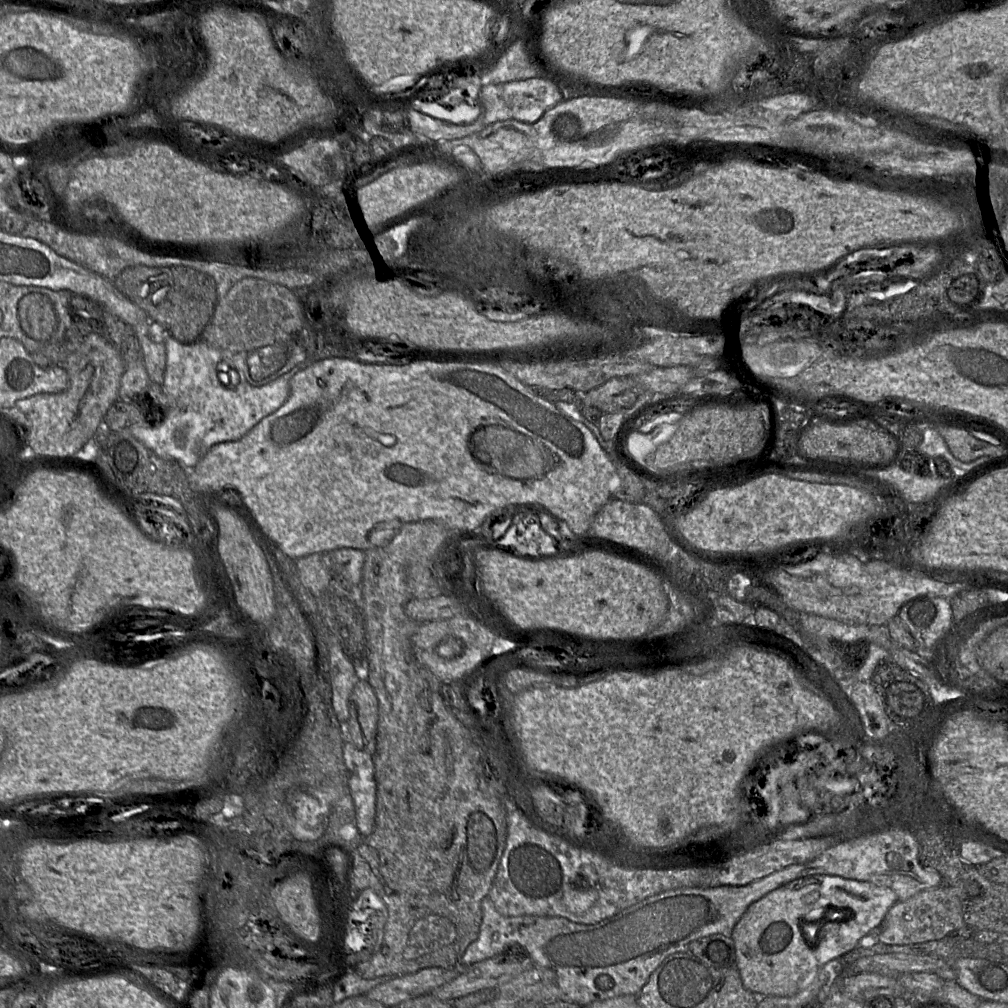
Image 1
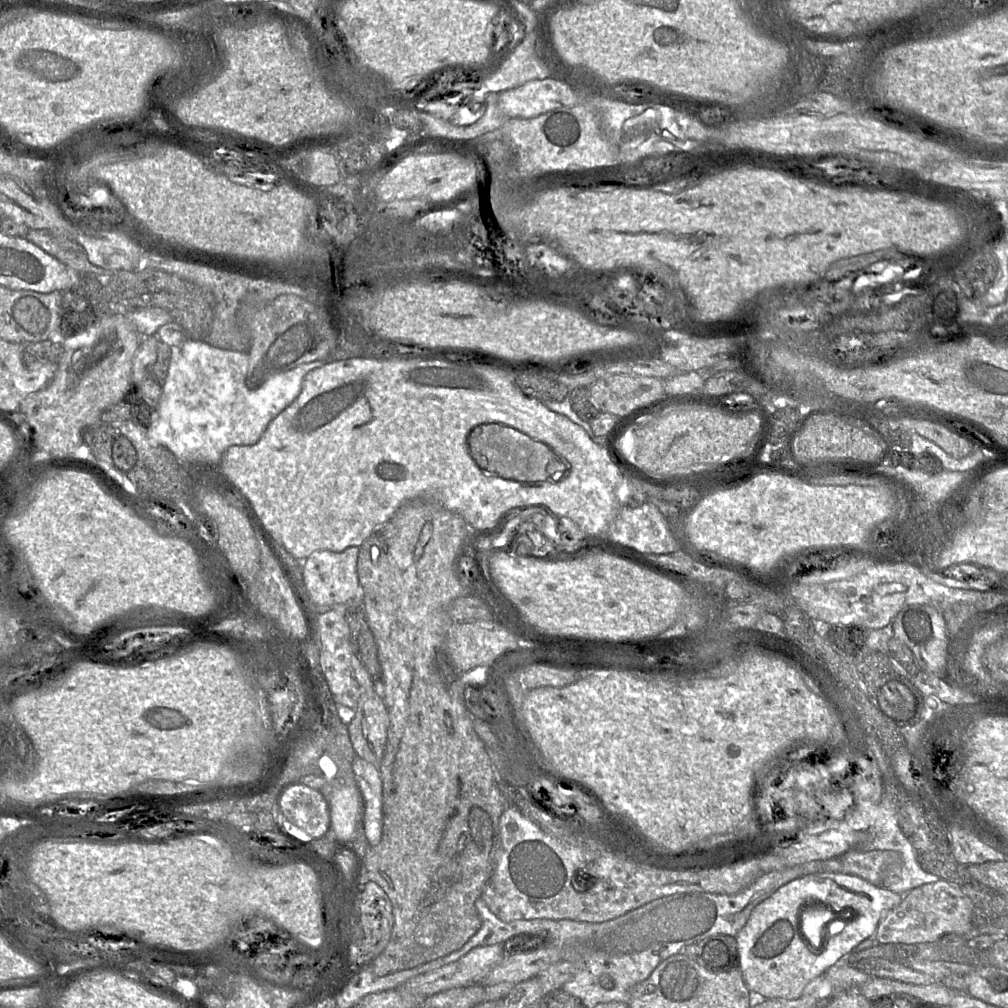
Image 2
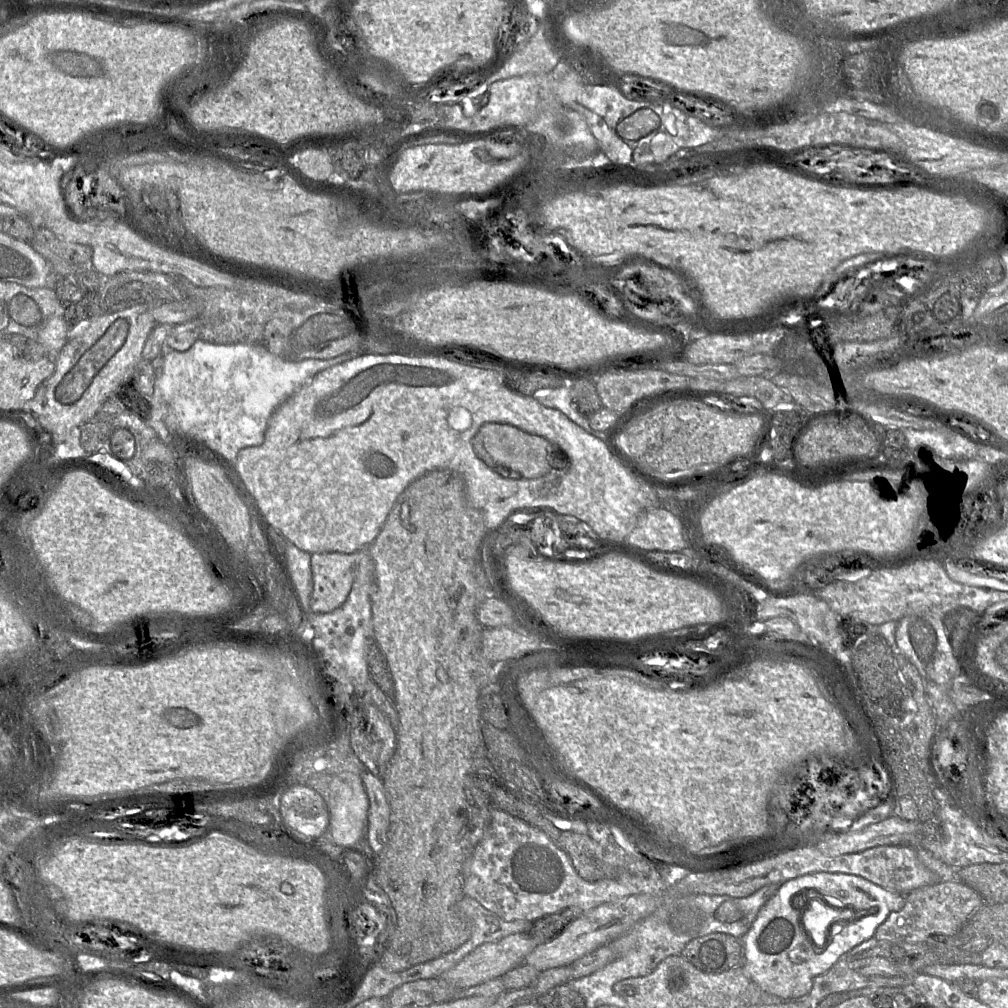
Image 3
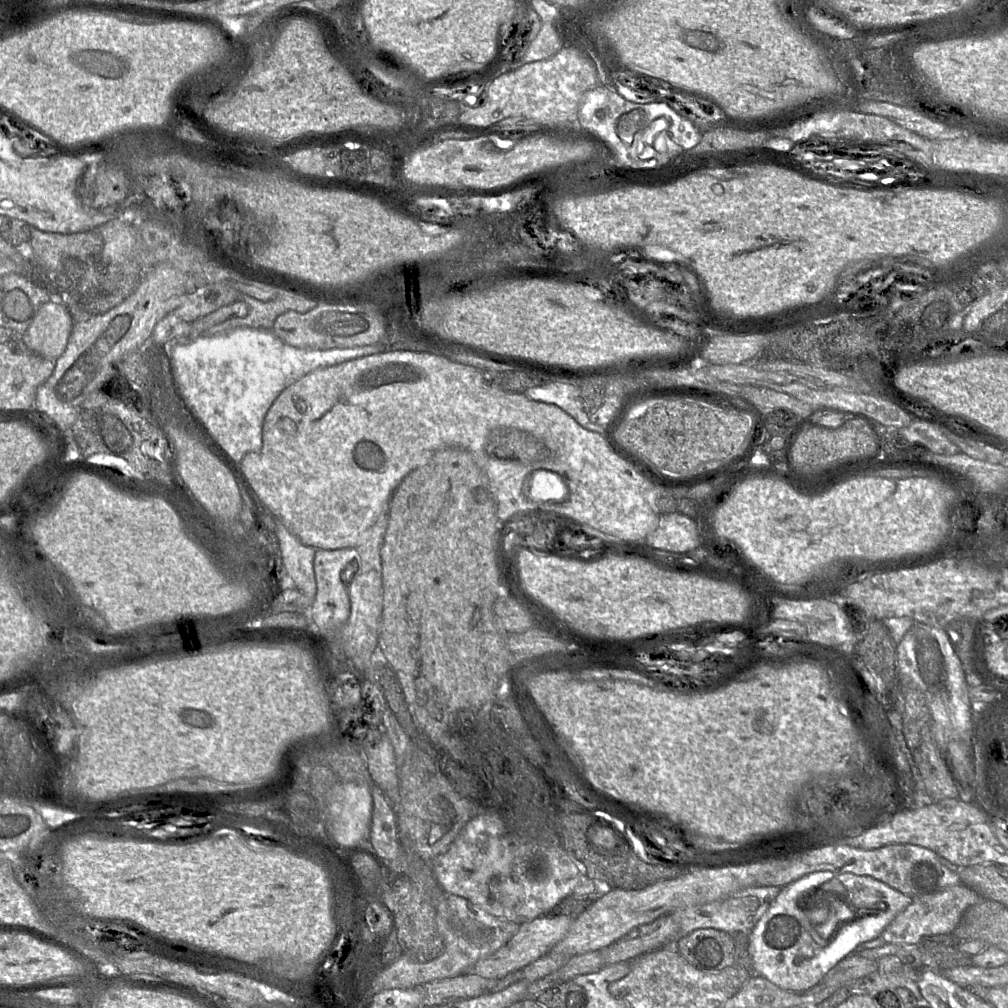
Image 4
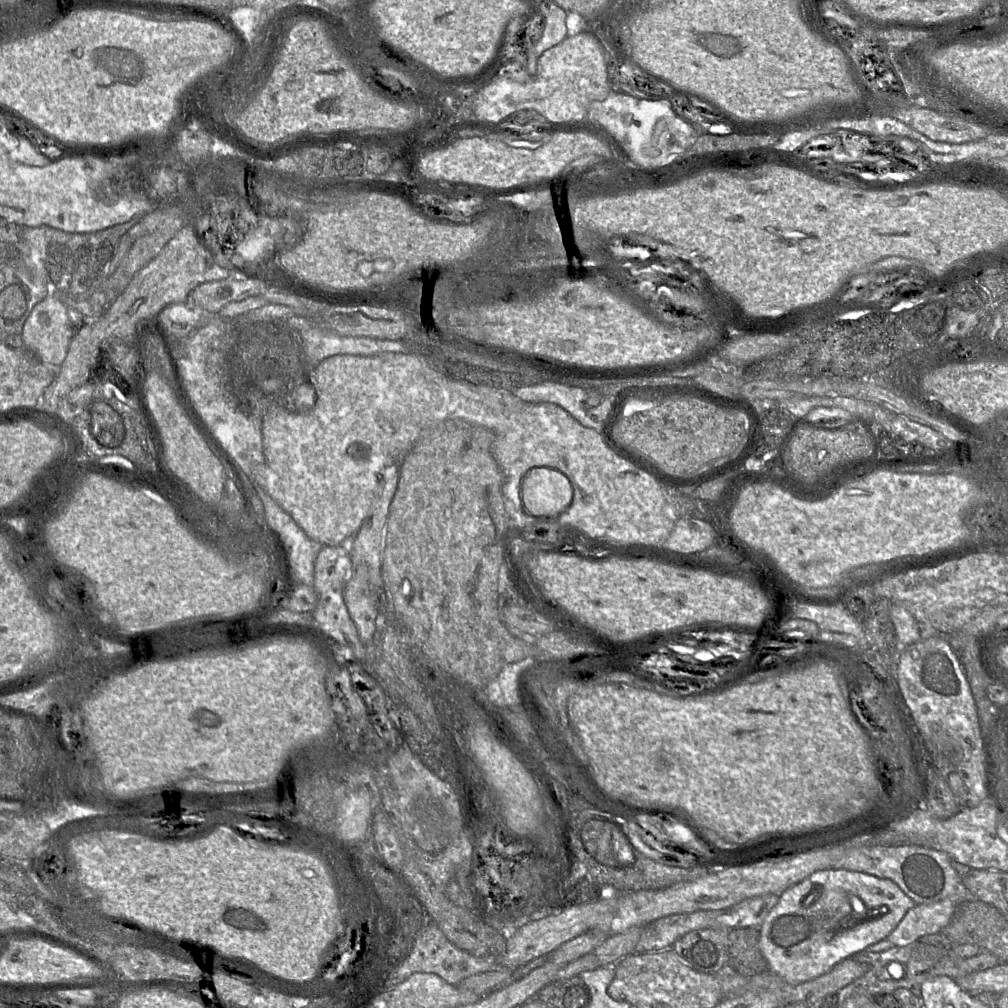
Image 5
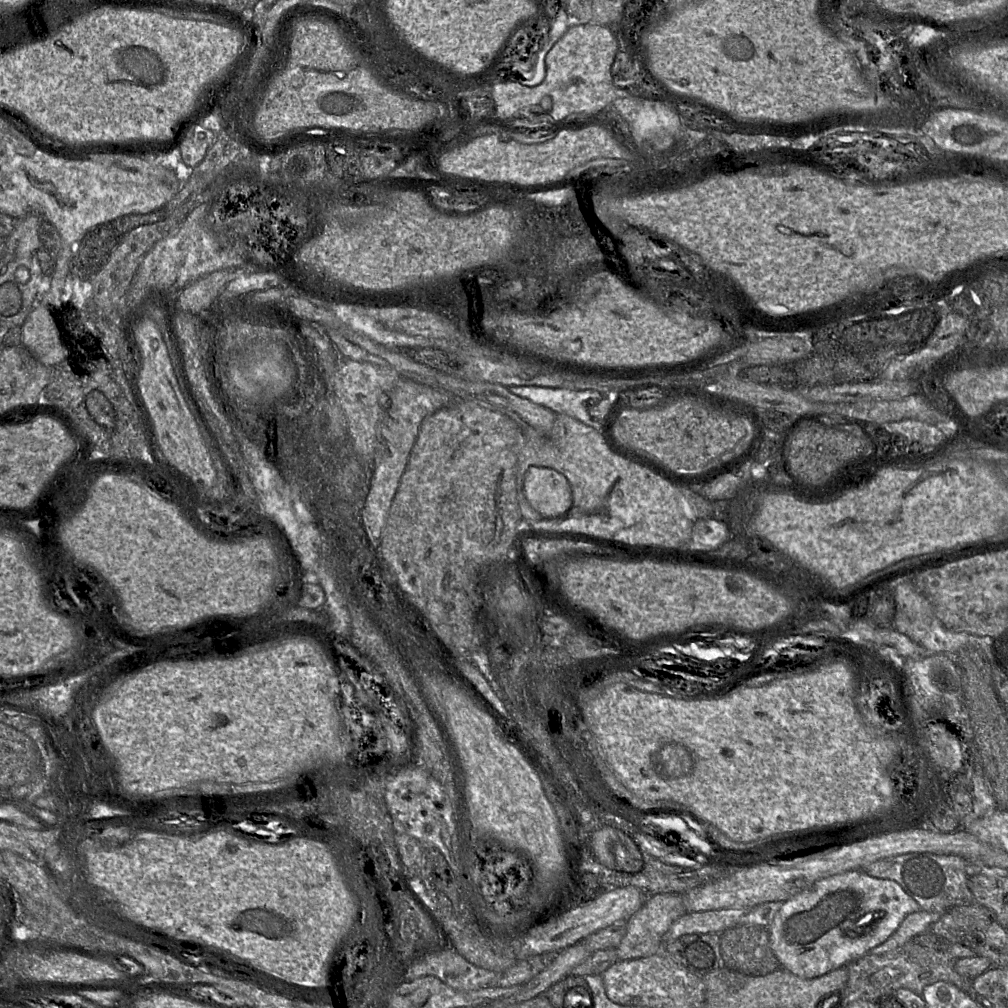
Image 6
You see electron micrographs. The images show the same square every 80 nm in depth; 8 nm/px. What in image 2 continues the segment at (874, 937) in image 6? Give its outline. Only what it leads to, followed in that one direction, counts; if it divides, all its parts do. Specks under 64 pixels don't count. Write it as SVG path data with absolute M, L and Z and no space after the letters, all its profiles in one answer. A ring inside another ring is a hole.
M837 872L814 873L783 885L752 910L748 921L735 937L739 955L739 969L746 986L758 999L798 999L813 979L824 974L835 964L851 964L845 963L845 961L852 954L853 949L867 938L874 937L881 919L890 910L898 907L902 898L903 895L890 891L881 885L873 885L859 876ZM816 900L826 903L826 909L836 914L847 913L845 927L842 928L841 933L834 934L829 938L827 948L823 953L820 953L820 948L812 946L810 941L806 943L798 928L798 918L801 919L801 913Z

